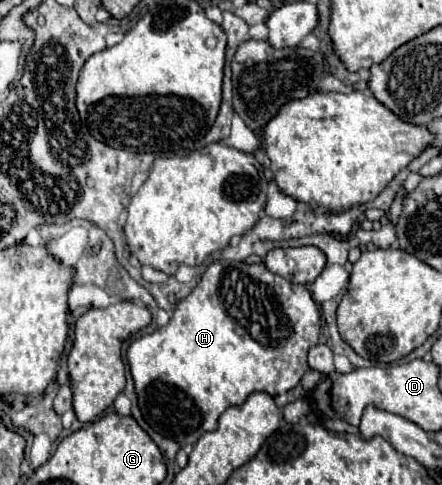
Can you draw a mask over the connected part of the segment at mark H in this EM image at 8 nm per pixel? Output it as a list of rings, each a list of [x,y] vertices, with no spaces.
[[[215,261],[215,263],[211,263],[205,269],[205,273],[201,275],[201,281],[197,283],[197,287],[185,299],[181,299],[177,303],[177,307],[173,309],[171,321],[165,327],[159,327],[155,333],[149,333],[149,335],[133,339],[131,345],[127,347],[127,361],[129,361],[129,369],[131,369],[131,375],[133,375],[133,381],[135,381],[137,401],[139,401],[139,409],[143,413],[143,419],[159,435],[177,441],[183,449],[191,449],[203,433],[217,429],[217,419],[221,417],[221,413],[227,407],[245,403],[245,399],[253,391],[265,391],[271,397],[275,397],[279,393],[285,393],[285,391],[293,389],[299,383],[299,379],[303,377],[303,373],[309,369],[309,365],[307,365],[307,351],[319,341],[319,333],[321,333],[319,307],[313,301],[313,297],[311,297],[311,293],[307,291],[305,285],[291,283],[285,277],[279,277],[279,275],[271,273],[263,263],[249,265],[245,261]]]

